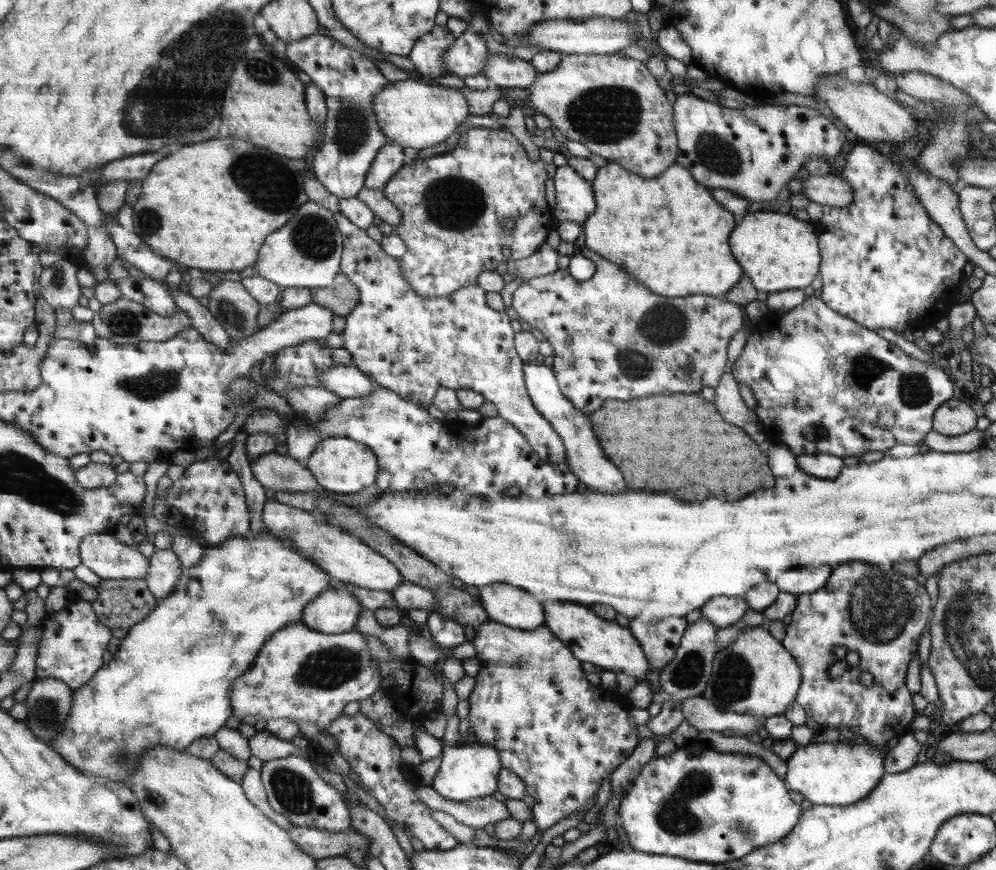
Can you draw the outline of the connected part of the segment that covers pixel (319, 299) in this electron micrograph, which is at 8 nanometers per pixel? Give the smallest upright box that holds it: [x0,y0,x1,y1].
[310,273,361,316]

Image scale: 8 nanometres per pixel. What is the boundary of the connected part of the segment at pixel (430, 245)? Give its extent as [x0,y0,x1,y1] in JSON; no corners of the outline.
[383,127,553,298]

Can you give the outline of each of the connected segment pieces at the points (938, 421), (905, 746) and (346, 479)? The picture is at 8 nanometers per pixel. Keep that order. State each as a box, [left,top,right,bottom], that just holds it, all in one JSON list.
[[935,400,977,436],[884,733,920,774],[305,437,379,495]]

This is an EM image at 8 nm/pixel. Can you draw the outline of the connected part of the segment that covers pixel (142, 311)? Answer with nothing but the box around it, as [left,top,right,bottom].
[93,299,192,345]

